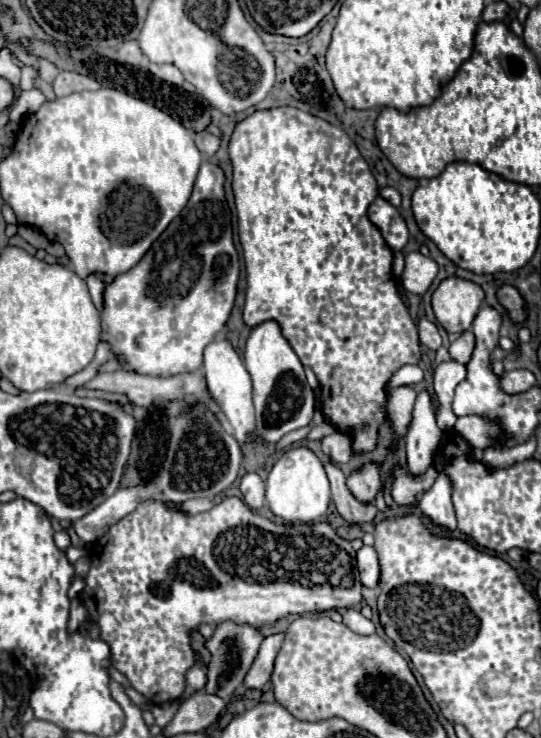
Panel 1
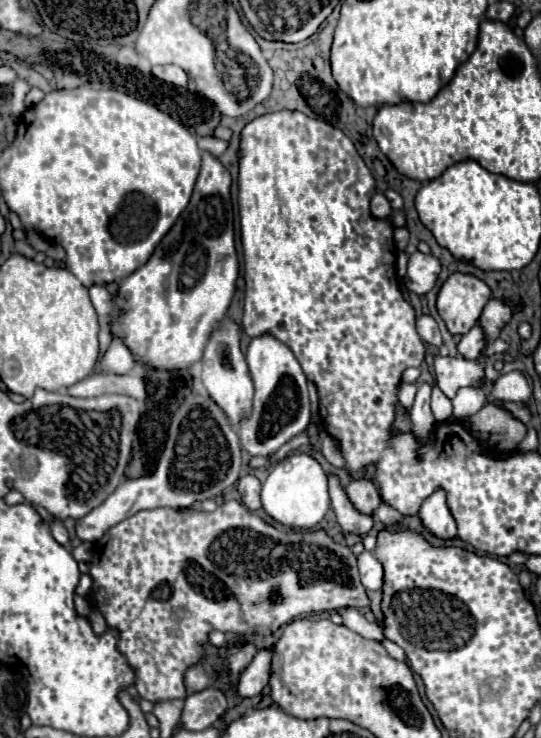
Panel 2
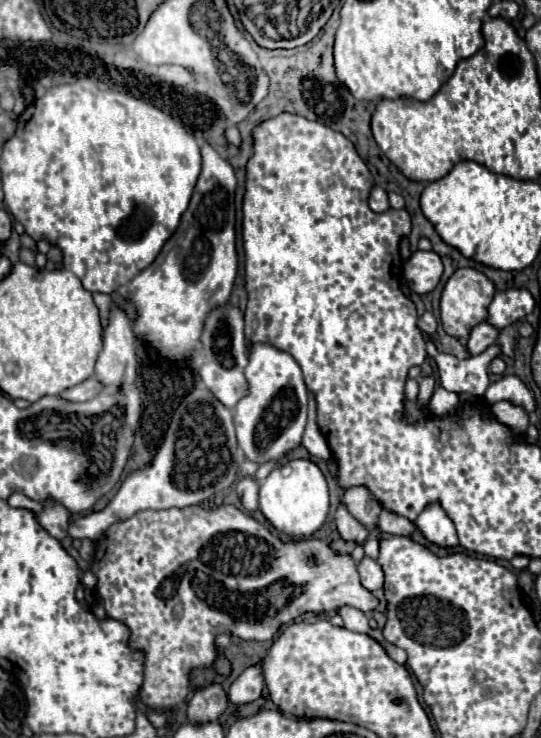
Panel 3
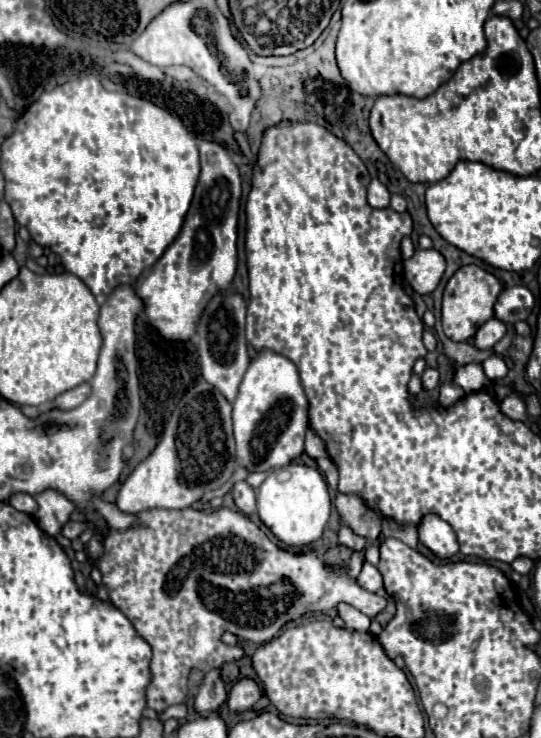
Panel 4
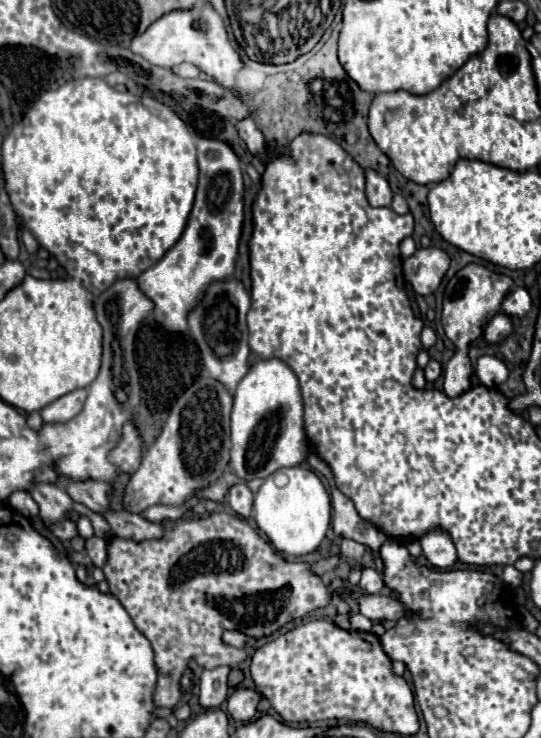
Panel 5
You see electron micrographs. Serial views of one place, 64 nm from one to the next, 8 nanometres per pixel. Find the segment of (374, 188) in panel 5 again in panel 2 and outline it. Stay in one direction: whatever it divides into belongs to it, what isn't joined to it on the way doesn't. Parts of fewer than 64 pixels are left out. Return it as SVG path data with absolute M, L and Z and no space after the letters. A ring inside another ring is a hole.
M376 192L372 202L370 202L370 212L374 218L380 218L380 220L386 220L392 216L392 208L390 208L390 202L384 198L382 192Z

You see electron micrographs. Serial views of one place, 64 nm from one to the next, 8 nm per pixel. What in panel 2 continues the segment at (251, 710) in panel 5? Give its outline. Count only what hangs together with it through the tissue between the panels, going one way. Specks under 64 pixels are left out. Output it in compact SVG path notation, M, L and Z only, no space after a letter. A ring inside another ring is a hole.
M264 648L254 656L254 660L242 672L242 676L234 688L238 696L248 698L248 696L256 696L262 692L262 688L270 680L270 660L272 660L272 648Z

